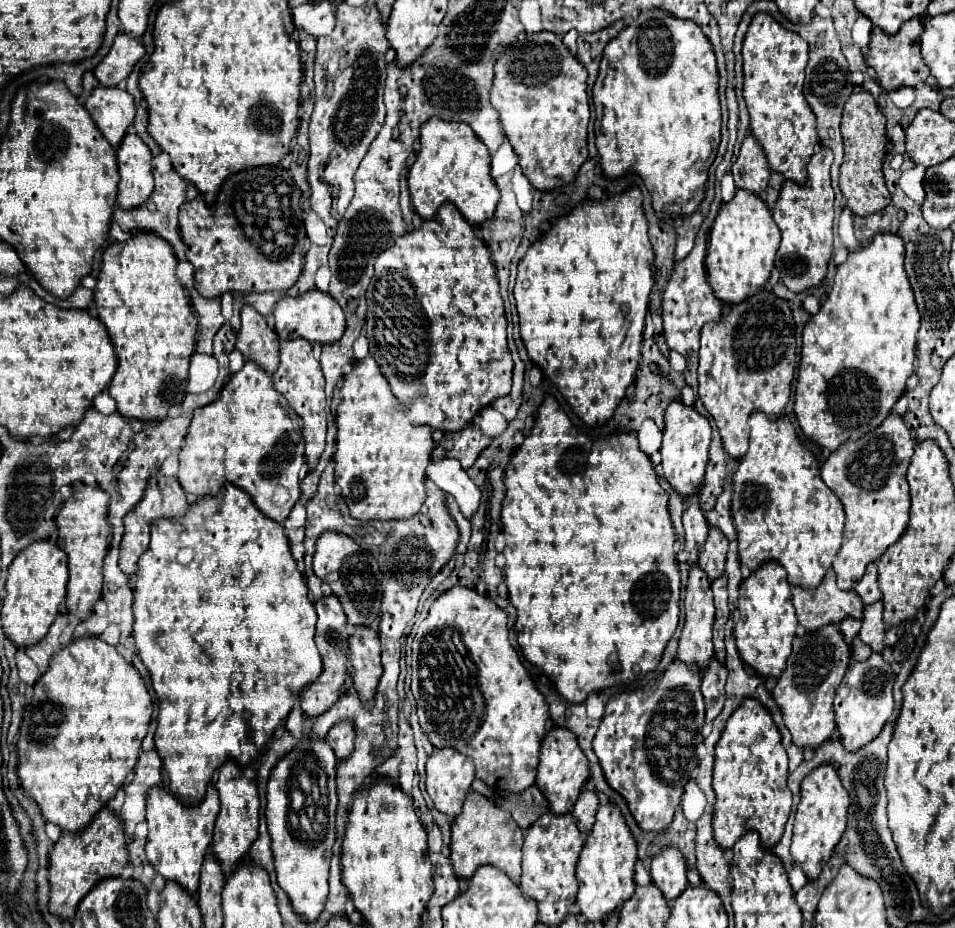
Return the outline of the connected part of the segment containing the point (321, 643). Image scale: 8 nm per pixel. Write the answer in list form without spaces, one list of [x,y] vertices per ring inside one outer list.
[[[326,595],[324,599],[316,601],[316,613],[318,613],[316,647],[318,647],[320,657],[322,657],[322,673],[312,685],[306,685],[300,693],[302,711],[310,717],[324,713],[326,709],[330,709],[336,703],[336,699],[340,695],[340,689],[344,685],[344,679],[350,673],[350,663],[348,663],[348,657],[346,657],[346,639],[350,637],[350,629],[346,625],[348,621],[346,621],[346,615],[342,613],[342,605],[340,605],[338,597]]]

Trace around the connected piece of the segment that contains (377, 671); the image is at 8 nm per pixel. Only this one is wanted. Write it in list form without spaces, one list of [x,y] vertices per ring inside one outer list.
[[[356,627],[354,635],[348,639],[350,663],[354,667],[354,687],[362,701],[374,697],[376,685],[382,675],[380,665],[380,637],[372,627]]]

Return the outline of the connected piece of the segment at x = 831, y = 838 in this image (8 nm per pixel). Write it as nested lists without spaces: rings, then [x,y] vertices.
[[[820,765],[812,773],[808,773],[800,785],[800,805],[796,811],[794,835],[792,835],[792,859],[798,863],[808,879],[818,877],[824,863],[830,859],[832,849],[840,841],[846,829],[846,813],[848,813],[848,793],[840,783],[840,777],[834,765]]]

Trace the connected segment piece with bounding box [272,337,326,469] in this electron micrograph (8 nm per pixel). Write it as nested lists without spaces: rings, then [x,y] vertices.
[[[298,337],[298,339],[286,339],[280,341],[280,365],[272,373],[274,387],[288,399],[290,407],[302,417],[304,421],[304,441],[306,441],[306,461],[308,467],[314,469],[322,451],[324,451],[324,439],[326,439],[326,397],[324,397],[324,375],[320,369],[320,363],[314,359],[310,341]]]

